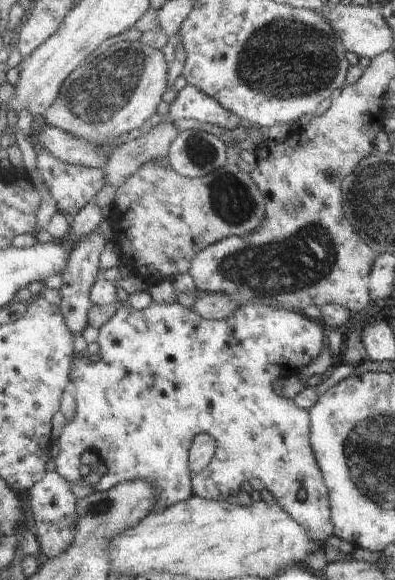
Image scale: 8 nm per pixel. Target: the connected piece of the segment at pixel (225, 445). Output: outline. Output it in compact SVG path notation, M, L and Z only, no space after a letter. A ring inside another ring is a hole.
M257 300L250 304L238 306L234 311L234 316L223 320L204 319L202 315L198 315L196 311L186 308L186 306L178 303L156 303L148 309L138 311L129 303L121 303L117 305L116 315L104 323L102 327L97 328L98 334L96 342L98 344L99 361L92 359L89 352L80 353L73 361L71 369L71 380L75 384L74 399L76 403L75 416L69 421L61 431L58 446L60 447L57 457L54 459L56 463L55 471L58 471L62 477L66 477L71 483L76 483L82 479L80 473L80 459L84 455L84 451L92 451L98 455L102 463L106 467L106 472L99 478L93 487L94 492L103 492L112 489L119 483L127 481L136 481L136 479L146 479L152 483L154 493L156 493L156 505L153 512L162 511L166 507L172 507L177 503L182 503L192 496L200 496L204 499L224 500L228 497L234 497L240 493L242 483L246 483L252 477L260 479L264 486L271 492L282 509L290 513L292 519L296 519L298 523L302 523L302 527L306 527L308 535L316 541L316 543L324 543L326 539L330 539L334 534L335 527L333 524L333 516L331 515L331 503L329 500L329 488L325 483L322 469L318 465L316 455L311 443L311 417L310 409L297 407L293 399L288 397L280 397L272 389L272 383L276 383L281 377L291 377L298 375L298 371L302 371L302 367L309 365L310 361L316 357L320 357L320 353L326 347L326 335L320 324L306 317L300 311L289 310L278 303L268 300ZM198 434L210 434L217 439L218 449L214 459L210 465L202 471L192 475L190 467L188 467L188 459L190 459L190 449L193 447L194 438Z

